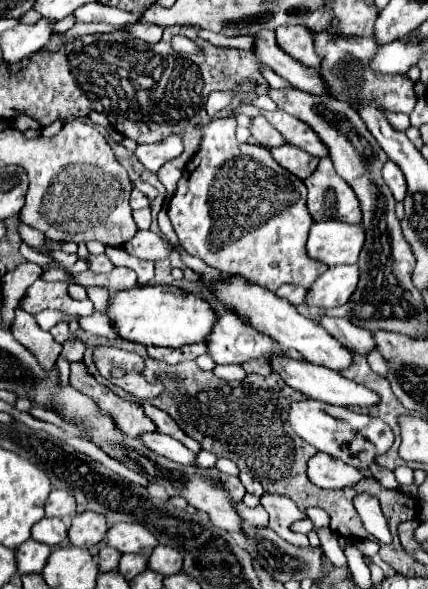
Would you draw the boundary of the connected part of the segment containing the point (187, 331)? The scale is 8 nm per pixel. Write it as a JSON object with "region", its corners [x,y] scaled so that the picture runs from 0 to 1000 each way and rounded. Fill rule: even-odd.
{"region":[[[332,486],[271,496],[252,516],[252,537],[276,557],[276,570],[336,587],[430,587],[477,581],[505,550],[505,526],[463,499],[435,499],[421,489]]]}

